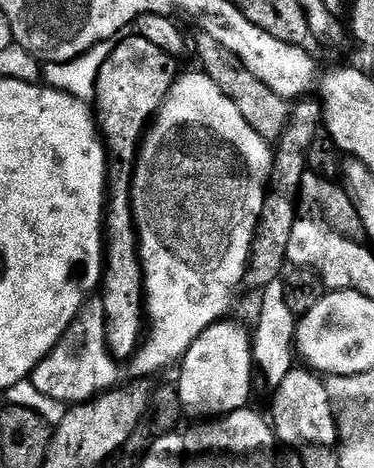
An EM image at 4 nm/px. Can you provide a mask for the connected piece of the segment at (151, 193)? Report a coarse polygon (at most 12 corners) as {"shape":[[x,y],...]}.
{"shape":[[183,72],[134,166],[138,379],[223,320],[274,168]]}

